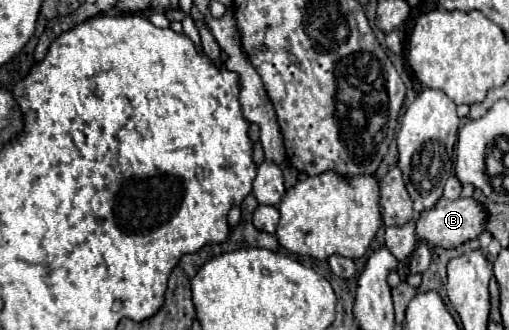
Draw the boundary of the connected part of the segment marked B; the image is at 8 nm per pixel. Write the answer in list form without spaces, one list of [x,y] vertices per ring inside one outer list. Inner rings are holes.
[[[439,198],[439,202],[431,210],[423,210],[419,214],[419,220],[415,224],[415,236],[417,240],[427,242],[431,246],[457,248],[465,240],[477,238],[483,232],[481,220],[485,220],[485,212],[481,212],[481,204],[475,202],[473,198],[457,198],[457,200]]]

